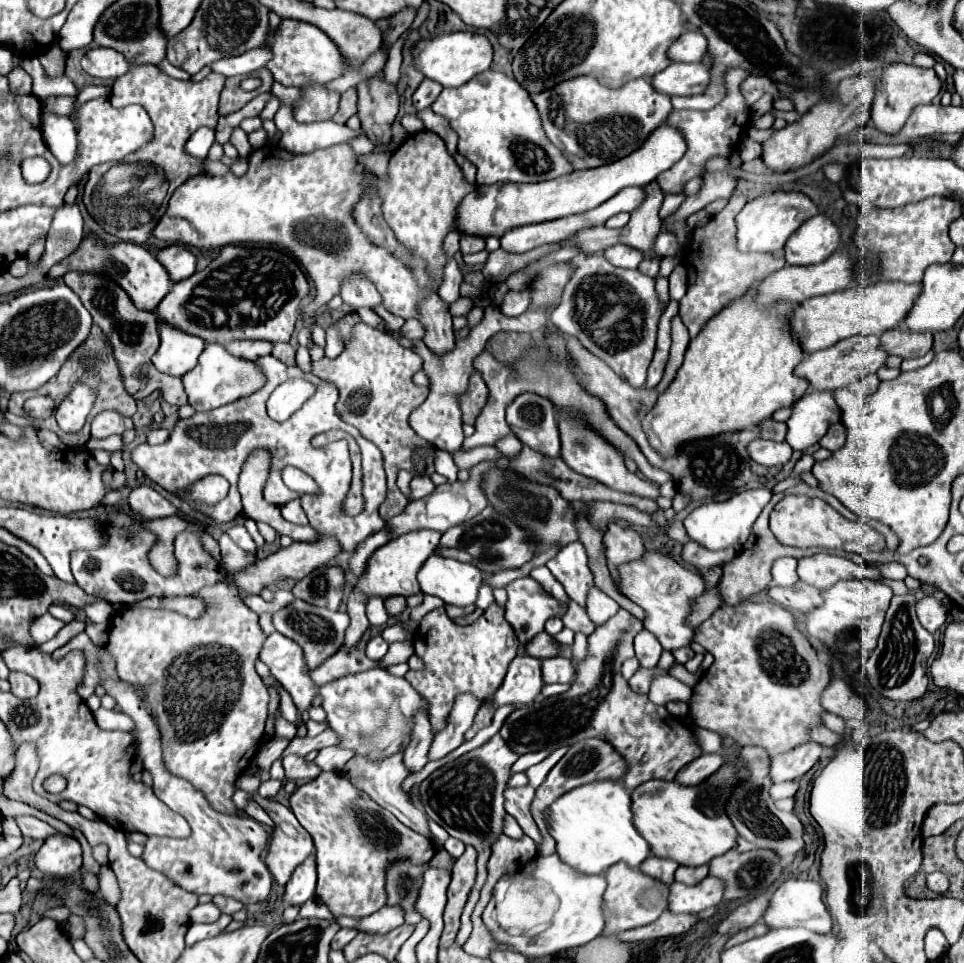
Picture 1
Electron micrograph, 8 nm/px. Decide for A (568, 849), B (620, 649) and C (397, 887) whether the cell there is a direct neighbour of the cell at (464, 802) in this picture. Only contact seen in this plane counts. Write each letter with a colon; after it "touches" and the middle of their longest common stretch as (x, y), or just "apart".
A: apart
B: touches (507, 744)
C: apart

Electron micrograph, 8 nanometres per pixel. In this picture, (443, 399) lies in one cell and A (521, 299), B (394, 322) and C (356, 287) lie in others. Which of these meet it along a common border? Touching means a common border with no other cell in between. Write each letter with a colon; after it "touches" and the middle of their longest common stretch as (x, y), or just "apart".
A: touches (510, 316)
B: touches (385, 321)
C: touches (365, 307)

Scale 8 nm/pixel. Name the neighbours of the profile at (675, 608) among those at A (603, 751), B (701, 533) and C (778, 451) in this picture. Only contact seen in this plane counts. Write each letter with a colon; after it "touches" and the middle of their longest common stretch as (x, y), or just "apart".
A: apart
B: apart
C: apart

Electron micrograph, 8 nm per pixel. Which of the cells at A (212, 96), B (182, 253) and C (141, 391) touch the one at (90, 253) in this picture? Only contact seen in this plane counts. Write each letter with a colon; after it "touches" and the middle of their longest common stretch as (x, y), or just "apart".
A: touches (134, 242)
B: touches (165, 268)
C: touches (115, 282)

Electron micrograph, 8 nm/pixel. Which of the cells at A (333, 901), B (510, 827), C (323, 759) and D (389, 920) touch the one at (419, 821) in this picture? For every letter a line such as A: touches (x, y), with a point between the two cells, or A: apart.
A: touches (383, 807)
B: apart
C: touches (345, 764)
D: apart

